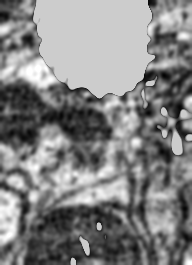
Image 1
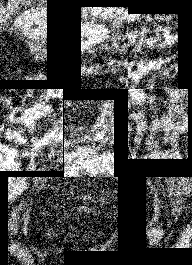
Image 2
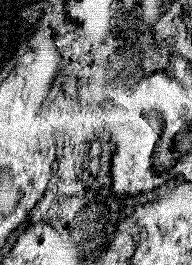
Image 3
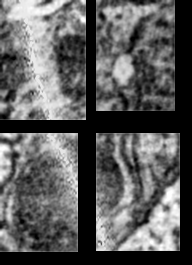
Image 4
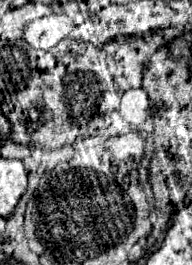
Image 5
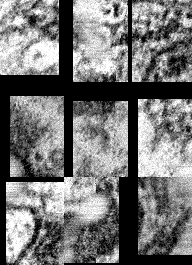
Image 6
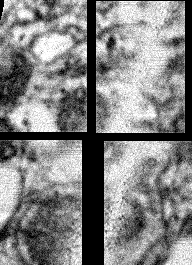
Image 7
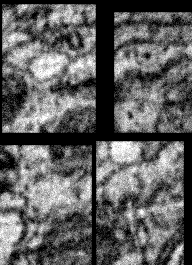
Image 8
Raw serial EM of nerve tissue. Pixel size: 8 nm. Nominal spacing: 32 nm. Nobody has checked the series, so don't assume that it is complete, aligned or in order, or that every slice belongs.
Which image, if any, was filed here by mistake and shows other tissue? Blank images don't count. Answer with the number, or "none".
3

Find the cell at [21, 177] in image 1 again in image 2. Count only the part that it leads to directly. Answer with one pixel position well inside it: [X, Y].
[15, 135]

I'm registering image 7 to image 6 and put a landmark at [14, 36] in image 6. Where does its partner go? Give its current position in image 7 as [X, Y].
[17, 29]

